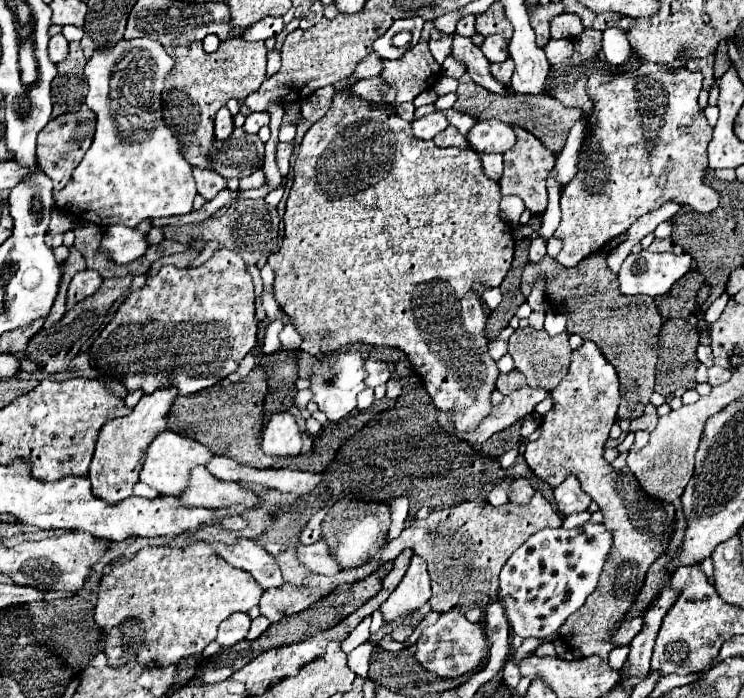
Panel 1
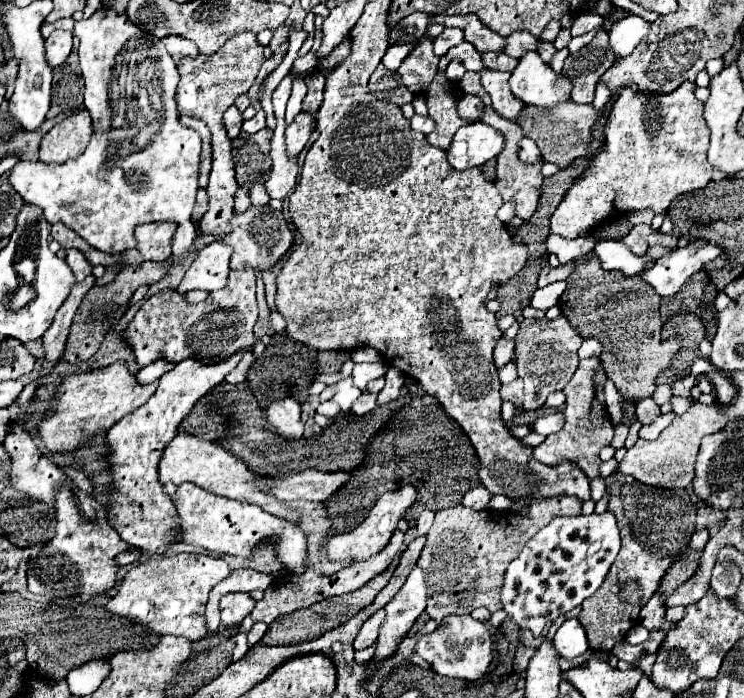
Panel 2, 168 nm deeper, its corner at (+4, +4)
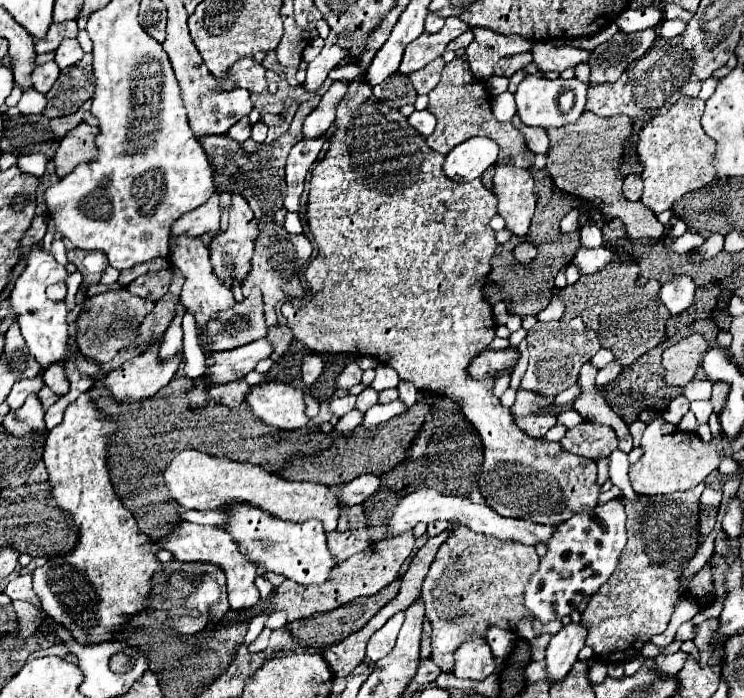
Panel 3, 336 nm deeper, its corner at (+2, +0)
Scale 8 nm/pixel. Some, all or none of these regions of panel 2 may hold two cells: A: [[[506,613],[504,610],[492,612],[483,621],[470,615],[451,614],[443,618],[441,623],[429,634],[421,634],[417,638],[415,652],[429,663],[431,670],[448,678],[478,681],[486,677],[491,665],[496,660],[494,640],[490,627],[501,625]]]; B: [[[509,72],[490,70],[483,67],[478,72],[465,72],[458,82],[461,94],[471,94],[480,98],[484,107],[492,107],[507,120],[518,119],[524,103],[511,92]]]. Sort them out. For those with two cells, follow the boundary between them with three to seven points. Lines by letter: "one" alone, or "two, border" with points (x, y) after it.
A: one
B: two, border (478, 73), (479, 82), (487, 94), (491, 105)

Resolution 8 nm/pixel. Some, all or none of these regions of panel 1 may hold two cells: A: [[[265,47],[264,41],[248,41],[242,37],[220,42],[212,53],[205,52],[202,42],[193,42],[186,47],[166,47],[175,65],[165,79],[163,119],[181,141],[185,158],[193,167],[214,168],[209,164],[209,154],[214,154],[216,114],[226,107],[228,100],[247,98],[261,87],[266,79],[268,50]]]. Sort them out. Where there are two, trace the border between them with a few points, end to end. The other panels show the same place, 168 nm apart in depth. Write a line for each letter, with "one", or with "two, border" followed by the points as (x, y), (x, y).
A: one

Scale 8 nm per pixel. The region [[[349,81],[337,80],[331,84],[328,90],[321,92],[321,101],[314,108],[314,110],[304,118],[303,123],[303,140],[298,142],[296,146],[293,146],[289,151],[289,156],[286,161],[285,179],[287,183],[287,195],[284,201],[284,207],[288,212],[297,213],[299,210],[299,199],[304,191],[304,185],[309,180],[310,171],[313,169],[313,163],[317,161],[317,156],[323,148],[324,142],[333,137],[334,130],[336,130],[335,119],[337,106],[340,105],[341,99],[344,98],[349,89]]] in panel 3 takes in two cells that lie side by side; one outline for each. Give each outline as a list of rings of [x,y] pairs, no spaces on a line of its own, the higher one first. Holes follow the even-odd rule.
[[[337,80],[328,90],[321,92],[321,101],[314,110],[304,118],[303,136],[305,138],[319,138],[335,123],[337,106],[349,89],[349,81]]]
[[[332,125],[324,135],[319,138],[303,138],[296,146],[289,151],[286,161],[285,179],[287,183],[287,195],[284,207],[288,212],[297,213],[299,210],[299,199],[304,191],[304,185],[309,180],[313,163],[317,161],[317,156],[323,148],[324,142],[333,137],[336,125]]]

